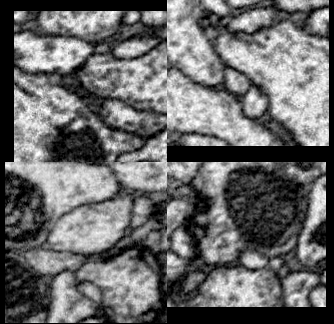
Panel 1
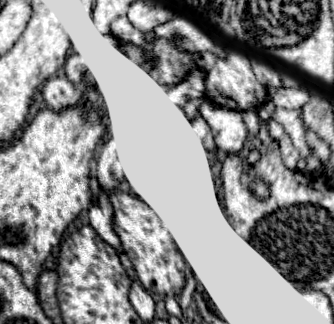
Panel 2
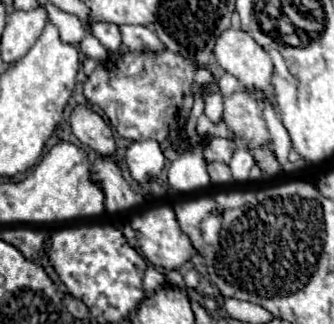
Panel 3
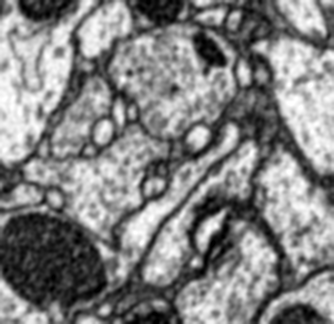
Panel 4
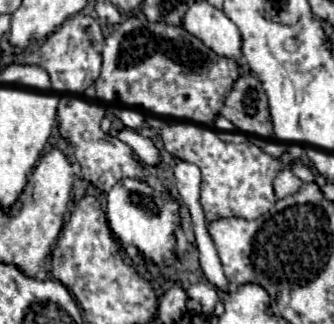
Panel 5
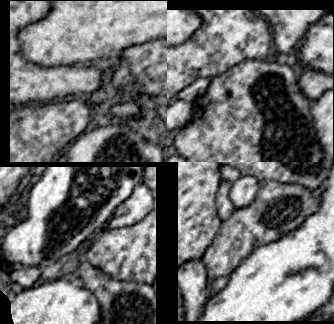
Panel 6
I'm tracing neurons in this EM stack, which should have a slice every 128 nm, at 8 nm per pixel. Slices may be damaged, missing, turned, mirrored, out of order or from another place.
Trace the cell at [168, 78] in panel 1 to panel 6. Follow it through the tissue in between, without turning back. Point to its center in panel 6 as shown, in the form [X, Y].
[91, 21]

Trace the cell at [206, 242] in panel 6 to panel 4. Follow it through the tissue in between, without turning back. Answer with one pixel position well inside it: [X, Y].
[99, 191]

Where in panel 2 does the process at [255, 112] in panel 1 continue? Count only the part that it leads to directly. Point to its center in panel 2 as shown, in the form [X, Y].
[56, 92]

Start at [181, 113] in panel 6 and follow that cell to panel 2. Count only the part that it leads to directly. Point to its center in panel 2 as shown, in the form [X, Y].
[110, 170]

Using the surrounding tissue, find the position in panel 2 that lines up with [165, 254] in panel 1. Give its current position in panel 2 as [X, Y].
[265, 122]

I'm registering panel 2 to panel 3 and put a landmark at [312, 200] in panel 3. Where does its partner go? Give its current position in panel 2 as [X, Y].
[330, 202]

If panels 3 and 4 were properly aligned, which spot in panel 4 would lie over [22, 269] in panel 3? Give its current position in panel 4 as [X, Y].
[305, 290]

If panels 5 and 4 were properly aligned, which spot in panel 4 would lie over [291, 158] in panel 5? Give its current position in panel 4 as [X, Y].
[46, 173]

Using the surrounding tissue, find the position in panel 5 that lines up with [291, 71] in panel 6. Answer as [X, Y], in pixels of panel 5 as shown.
[131, 12]

